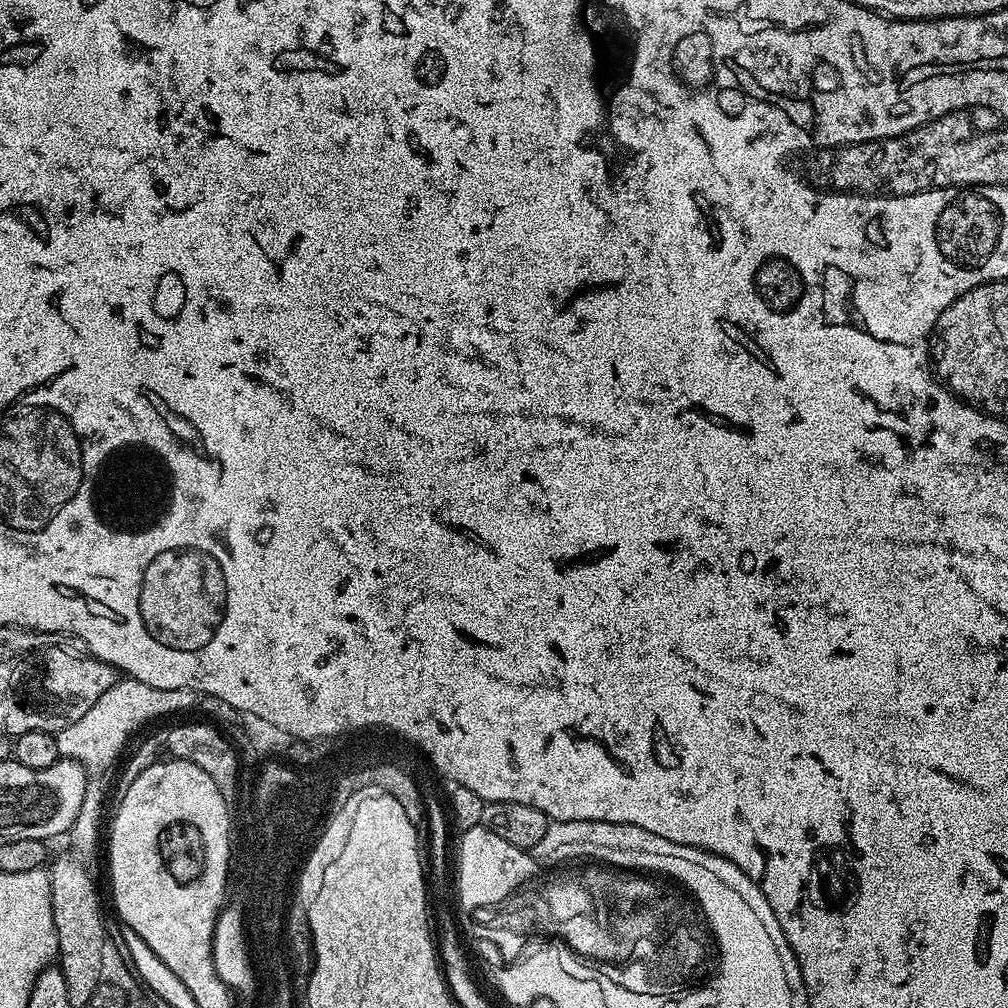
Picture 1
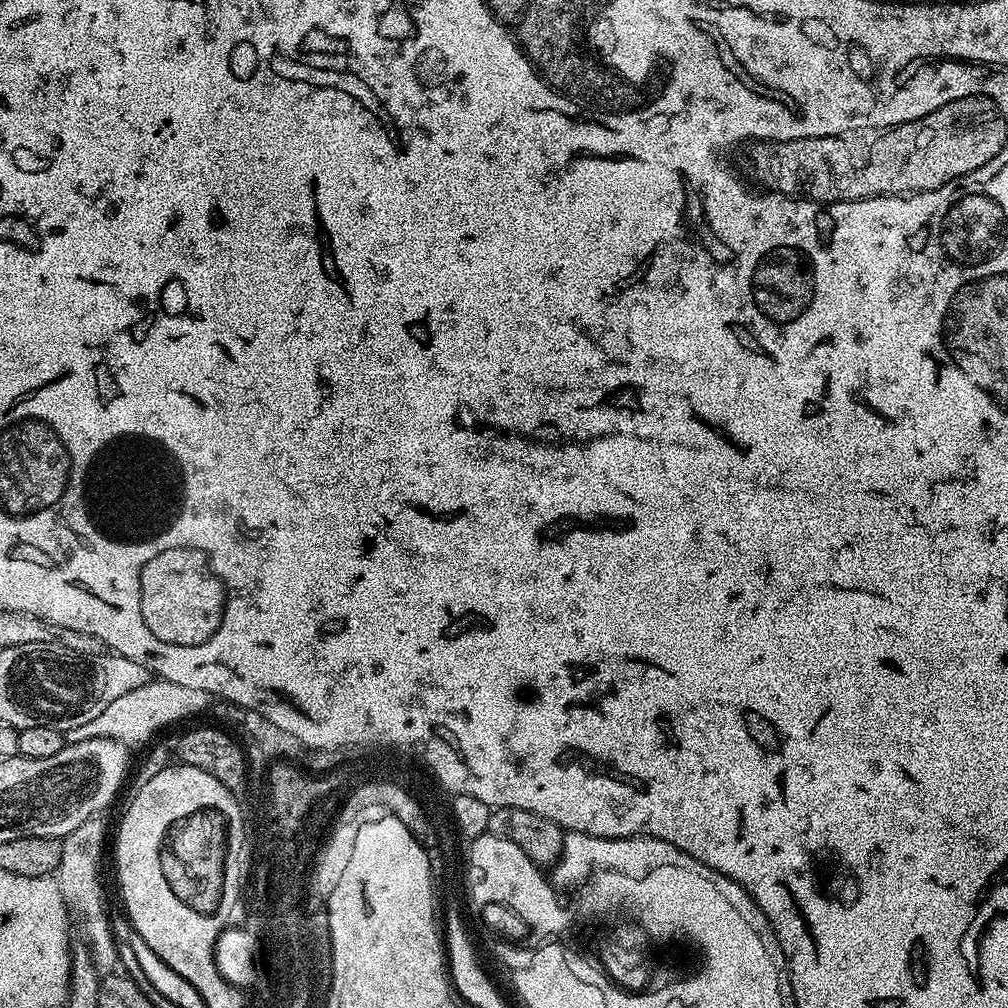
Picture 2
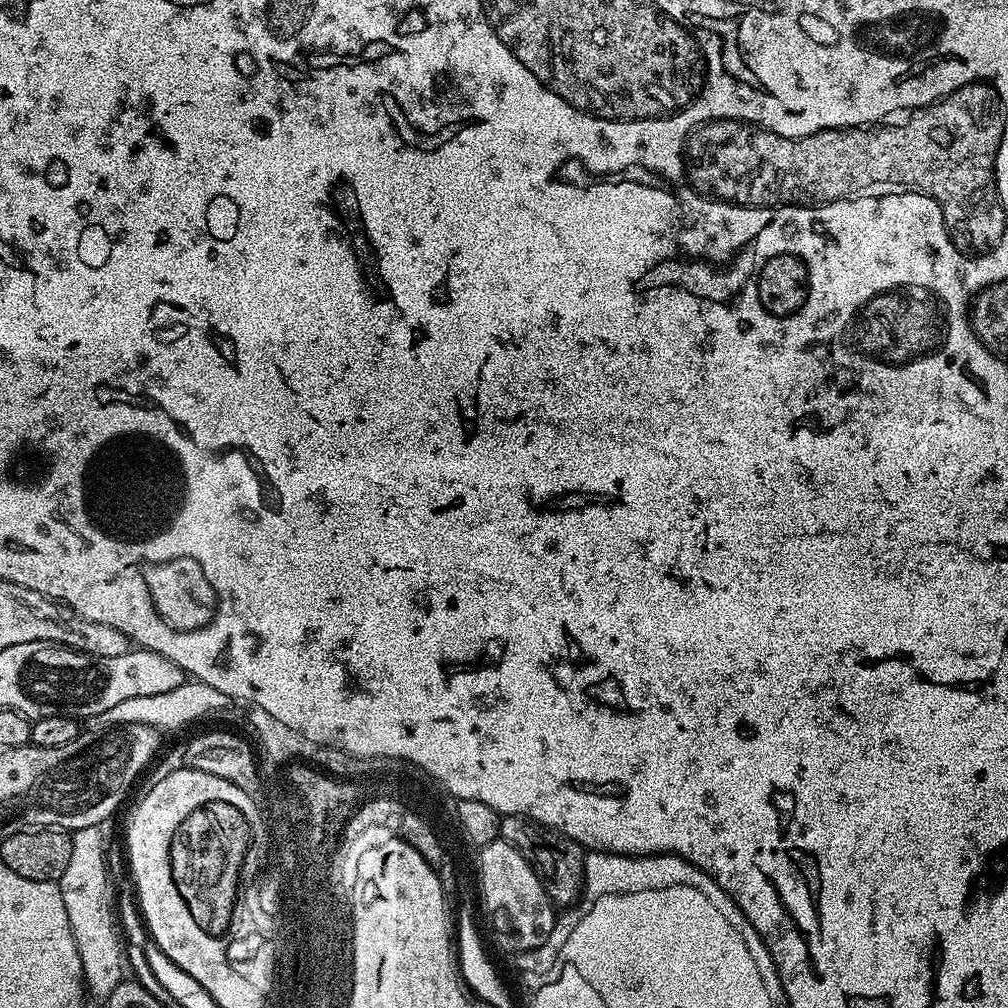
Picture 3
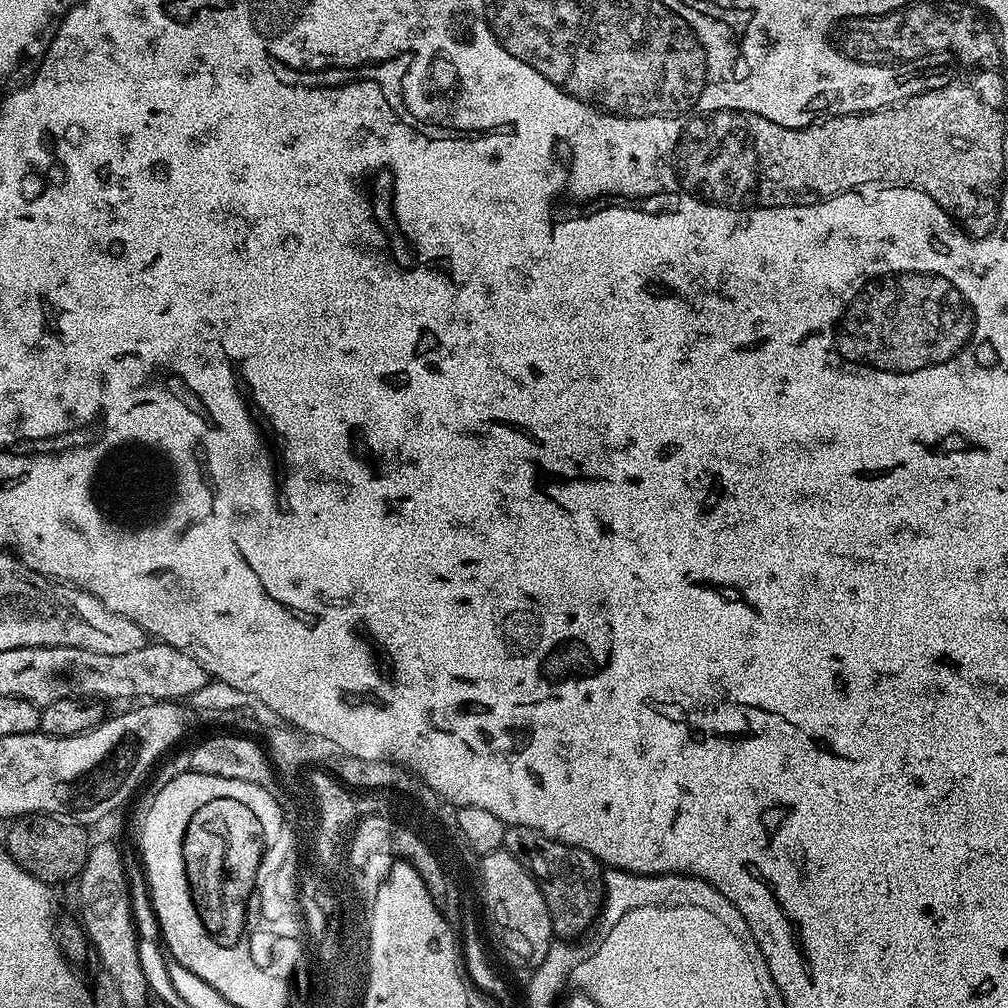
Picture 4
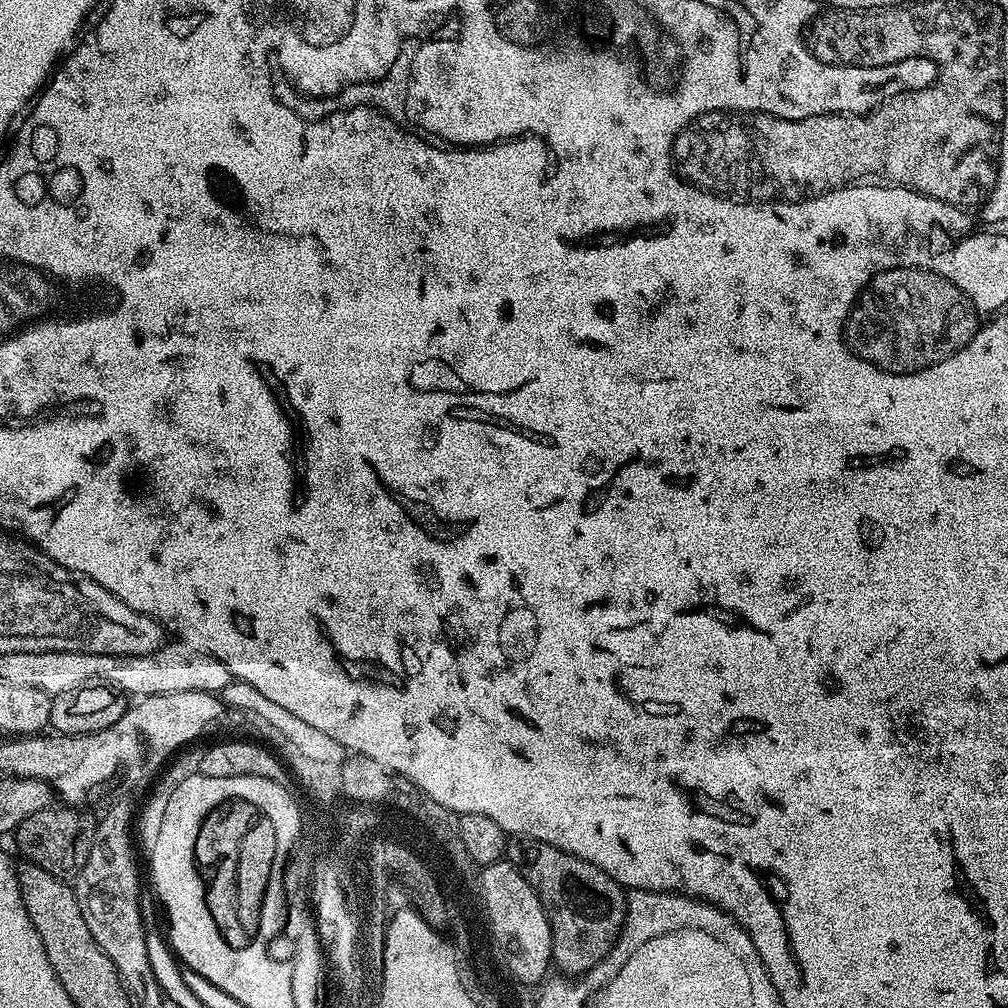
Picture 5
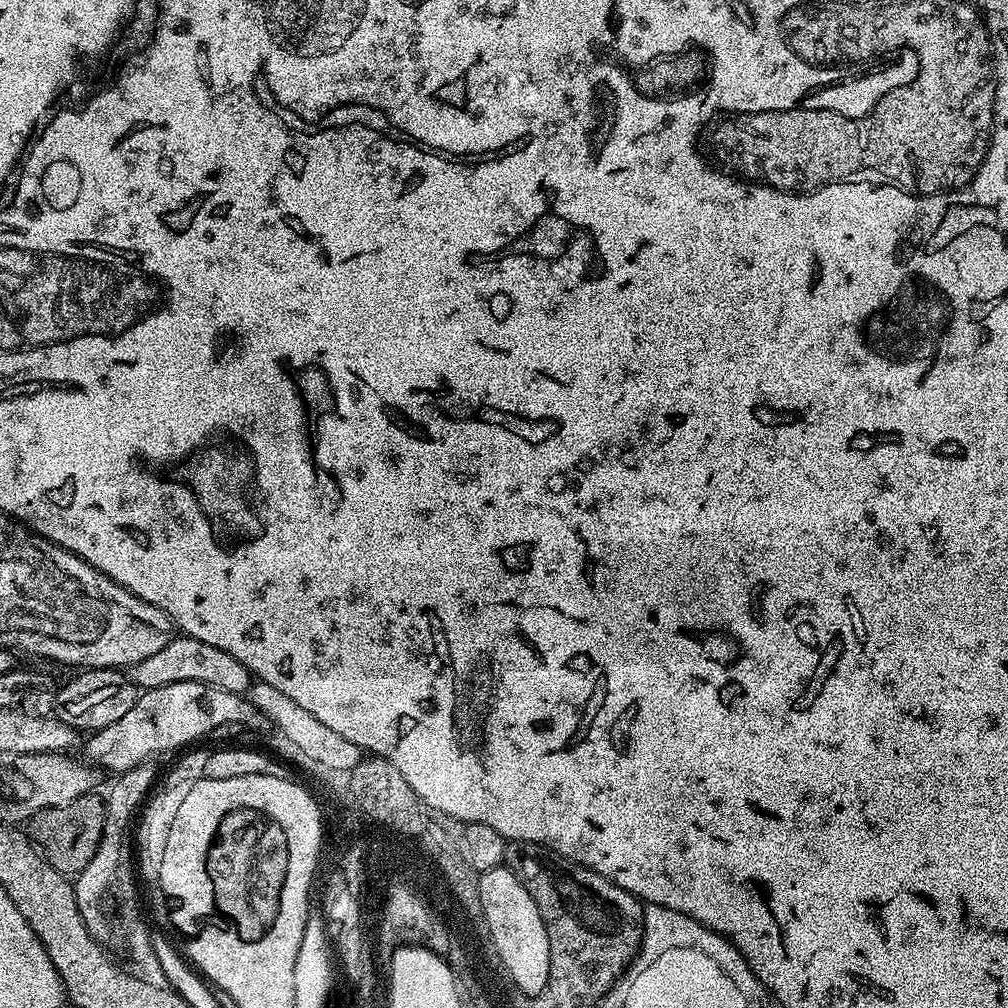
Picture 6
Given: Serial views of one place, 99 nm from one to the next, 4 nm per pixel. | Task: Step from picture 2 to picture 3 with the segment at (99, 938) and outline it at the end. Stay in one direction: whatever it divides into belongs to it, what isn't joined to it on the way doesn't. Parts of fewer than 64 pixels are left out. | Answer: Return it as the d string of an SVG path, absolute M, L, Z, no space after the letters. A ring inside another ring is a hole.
M95 824L71 833L70 862L58 881L66 918L70 918L70 930L74 934L74 946L78 946L78 958L82 958L84 987L89 997L97 996L100 1002L126 979L125 945L114 919L113 901L108 901L108 860L104 857L104 847L108 844L106 829Z

